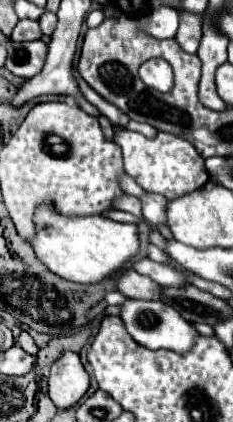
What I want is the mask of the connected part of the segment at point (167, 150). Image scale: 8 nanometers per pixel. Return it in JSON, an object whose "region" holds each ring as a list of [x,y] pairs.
{"region":[[[116,131],[114,141],[122,149],[124,157],[124,171],[136,179],[136,183],[144,191],[160,193],[166,199],[180,197],[184,193],[190,193],[198,187],[202,187],[206,181],[210,181],[210,175],[204,167],[204,157],[190,145],[190,141],[160,131],[156,137],[144,137],[142,133],[134,131]]]}

